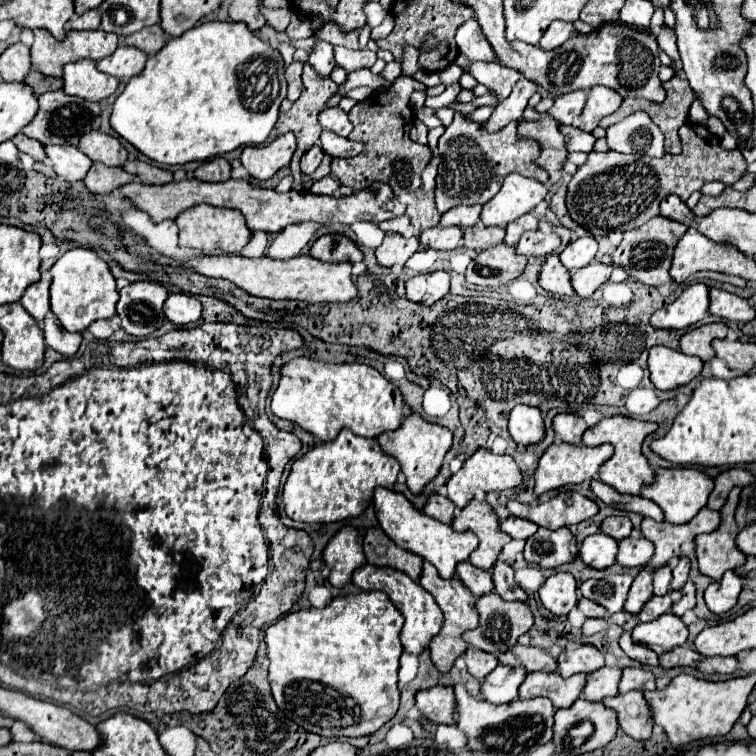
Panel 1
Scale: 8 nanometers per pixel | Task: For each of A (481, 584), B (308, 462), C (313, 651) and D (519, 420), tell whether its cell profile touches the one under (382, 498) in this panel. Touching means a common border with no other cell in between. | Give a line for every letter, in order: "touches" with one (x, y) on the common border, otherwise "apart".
A: touches (458, 566)
B: touches (376, 489)
C: apart
D: apart

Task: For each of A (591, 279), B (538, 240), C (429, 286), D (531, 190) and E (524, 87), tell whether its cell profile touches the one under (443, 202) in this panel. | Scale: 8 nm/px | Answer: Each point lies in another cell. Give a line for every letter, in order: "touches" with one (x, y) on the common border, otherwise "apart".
A: apart
B: apart
C: apart
D: touches (505, 178)
E: touches (499, 130)

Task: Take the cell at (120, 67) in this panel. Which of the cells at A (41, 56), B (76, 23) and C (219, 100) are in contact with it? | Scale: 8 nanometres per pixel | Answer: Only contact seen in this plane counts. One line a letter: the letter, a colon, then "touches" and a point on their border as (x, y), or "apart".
A: touches (108, 55)
B: apart
C: touches (141, 72)

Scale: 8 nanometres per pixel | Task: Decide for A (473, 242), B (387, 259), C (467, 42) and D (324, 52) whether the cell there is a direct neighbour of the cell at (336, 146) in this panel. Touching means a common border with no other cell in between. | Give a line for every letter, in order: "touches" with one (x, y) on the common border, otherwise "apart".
A: apart
B: apart
C: apart
D: apart

